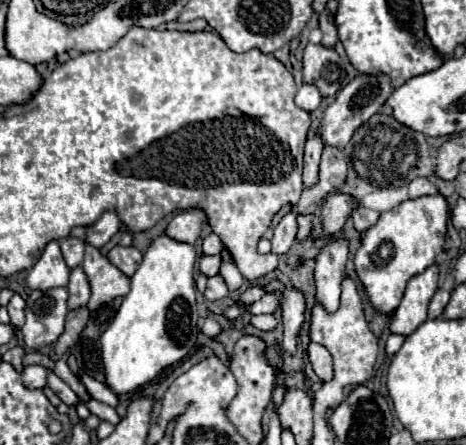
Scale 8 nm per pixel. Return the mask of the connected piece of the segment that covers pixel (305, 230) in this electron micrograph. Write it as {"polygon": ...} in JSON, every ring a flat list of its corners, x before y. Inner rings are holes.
{"polygon":[[297,215,299,231,297,231,297,241,305,241,313,233,313,215]]}

